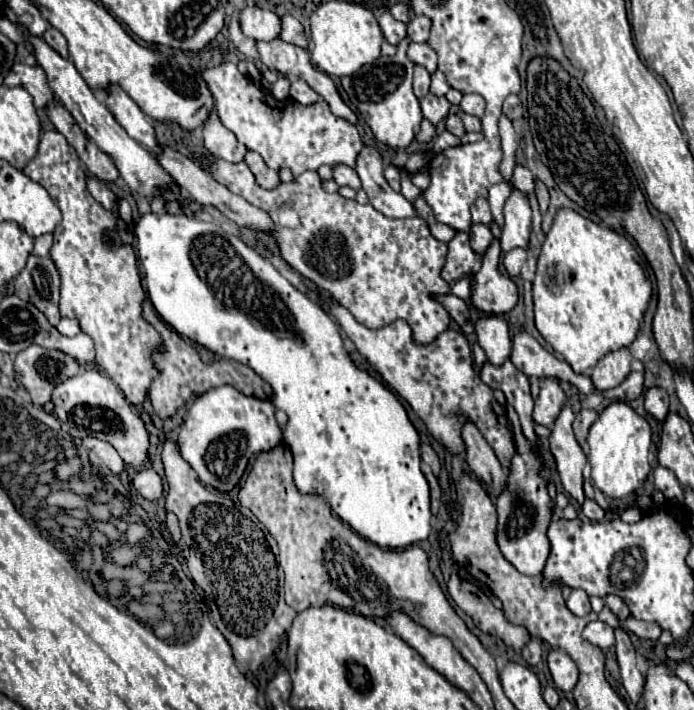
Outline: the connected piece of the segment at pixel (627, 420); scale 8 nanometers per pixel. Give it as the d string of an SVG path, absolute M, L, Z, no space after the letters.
M625 402L609 404L593 422L587 436L587 444L591 448L589 452L591 478L605 496L623 498L643 486L651 470L647 460L651 446L651 426L629 404Z

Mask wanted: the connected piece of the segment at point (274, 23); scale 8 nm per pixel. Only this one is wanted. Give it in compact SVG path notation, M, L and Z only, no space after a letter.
M243 8L241 10L241 30L245 36L261 42L271 42L281 34L281 18L271 10Z

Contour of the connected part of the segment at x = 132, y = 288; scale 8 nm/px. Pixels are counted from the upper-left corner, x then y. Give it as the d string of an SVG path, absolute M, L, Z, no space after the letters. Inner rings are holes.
M57 130L43 132L37 156L23 168L23 174L27 174L37 184L41 184L63 214L61 224L55 228L55 242L51 248L51 258L53 258L53 262L59 270L59 276L61 276L61 300L59 300L61 316L69 316L69 318L75 316L79 320L81 330L95 340L97 366L111 376L111 380L119 386L119 390L125 394L125 398L131 404L139 406L145 400L151 378L155 378L155 374L157 374L157 370L151 362L151 348L159 344L159 334L151 324L147 324L141 318L141 302L145 300L145 294L141 288L141 278L139 278L134 249L131 248L131 244L123 244L123 246L115 244L113 234L117 230L117 218L111 210L105 210L87 192L81 160L75 154L75 150L67 142L63 142L63 134L59 134ZM103 232L111 234L109 242L103 240Z

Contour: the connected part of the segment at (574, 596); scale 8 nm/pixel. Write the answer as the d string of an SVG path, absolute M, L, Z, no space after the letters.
M573 590L569 600L567 600L567 608L575 614L575 616L587 616L591 612L591 604L589 604L589 596L585 590Z

